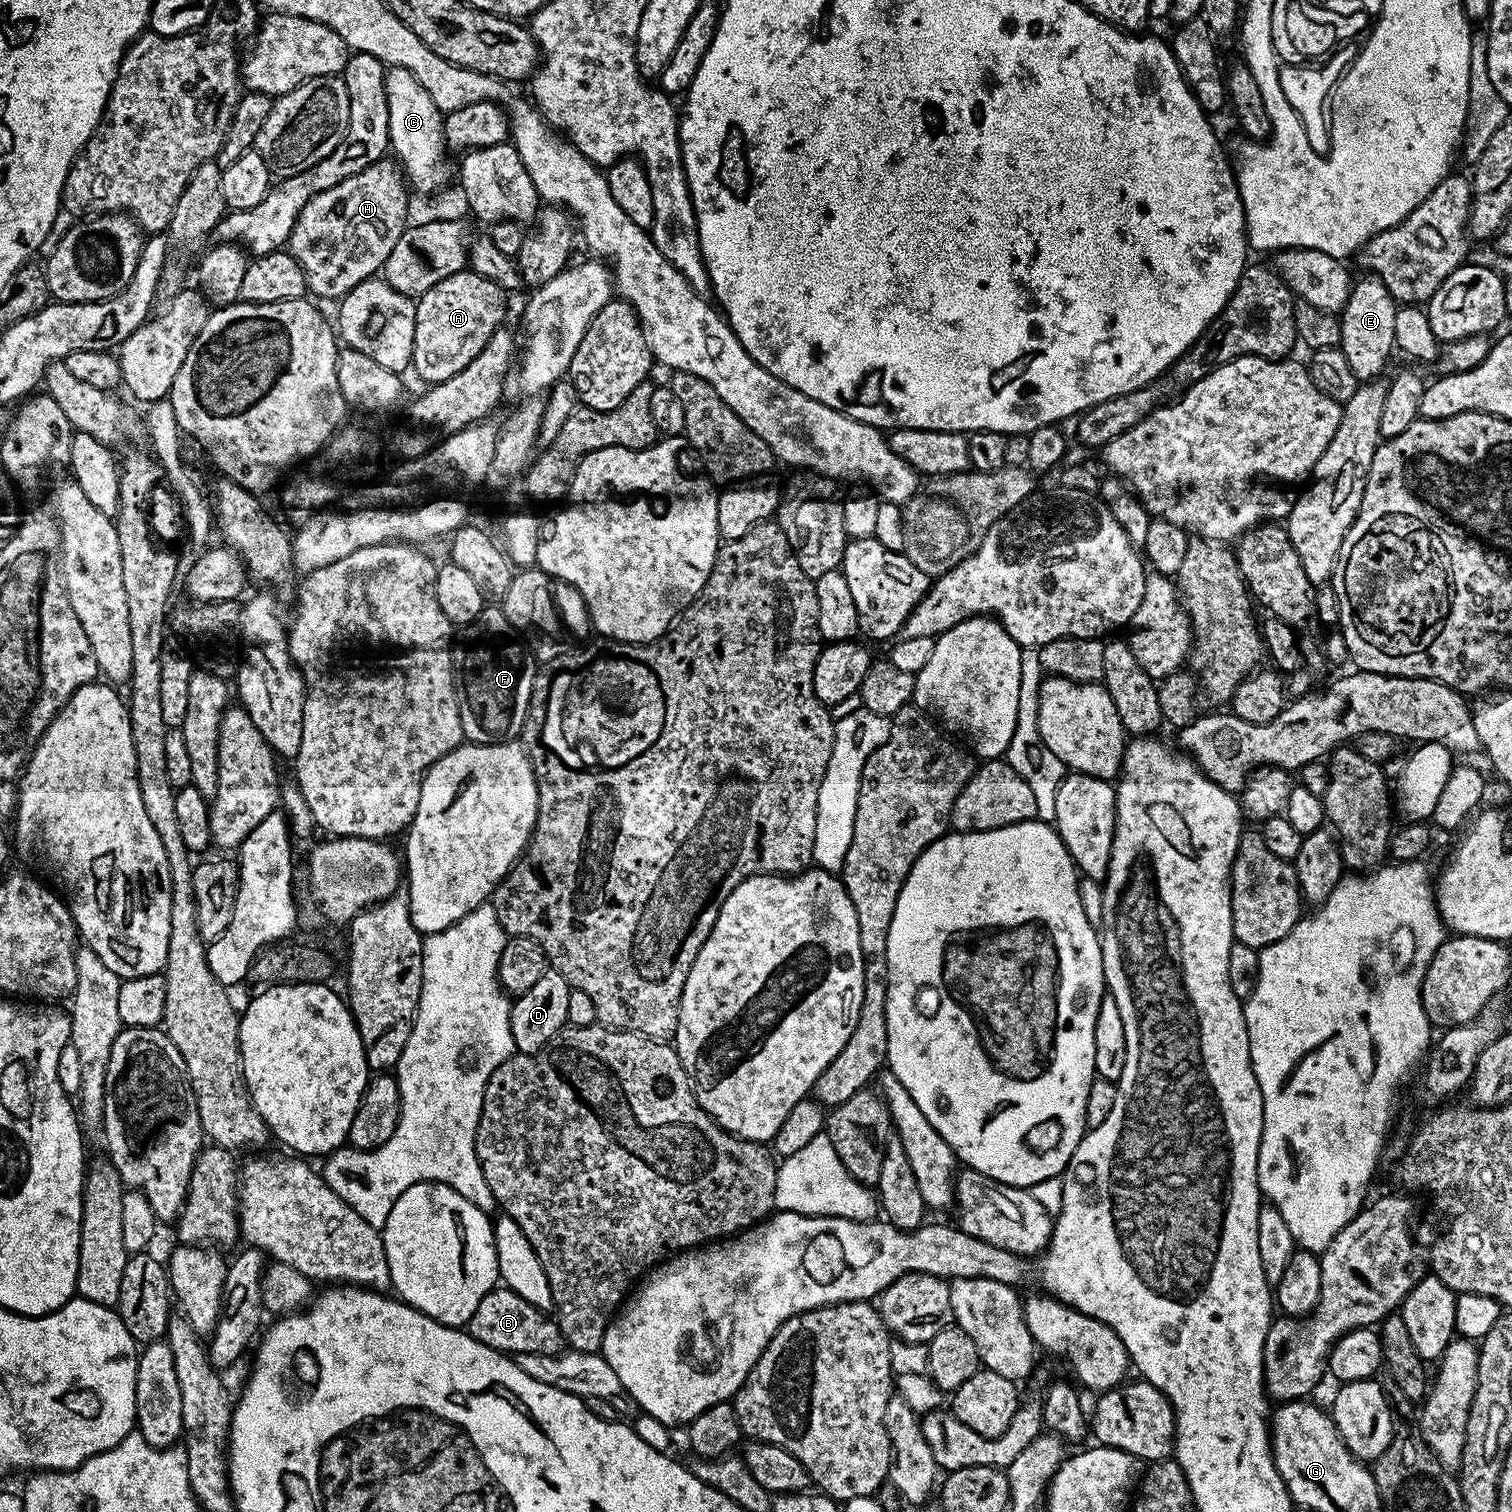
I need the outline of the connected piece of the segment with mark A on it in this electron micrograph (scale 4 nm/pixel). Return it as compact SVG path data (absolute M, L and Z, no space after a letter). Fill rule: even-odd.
M471 270L450 274L430 286L430 290L416 300L411 371L416 371L425 380L423 383L431 386L454 378L458 370L466 370L505 323L504 311L508 304L504 296L505 289L499 284Z

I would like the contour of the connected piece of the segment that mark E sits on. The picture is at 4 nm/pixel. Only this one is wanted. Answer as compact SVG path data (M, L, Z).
M1364 274L1352 285L1352 293L1346 302L1344 311L1339 313L1340 346L1344 352L1350 370L1354 370L1357 381L1375 380L1388 364L1392 352L1396 348L1394 338L1394 322L1398 311L1398 302L1386 290L1384 283L1377 276Z

